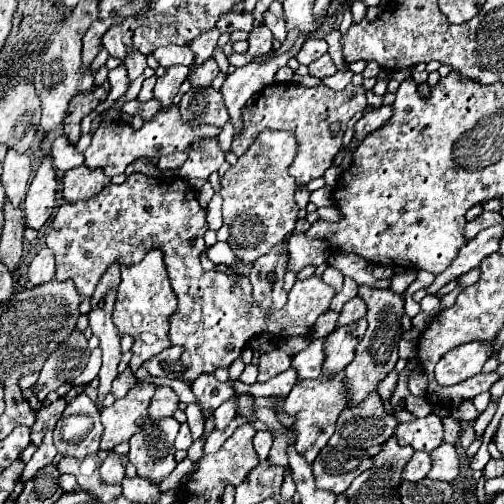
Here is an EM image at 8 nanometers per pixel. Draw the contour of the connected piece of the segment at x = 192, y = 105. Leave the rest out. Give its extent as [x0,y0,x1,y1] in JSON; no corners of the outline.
[179,87,229,127]

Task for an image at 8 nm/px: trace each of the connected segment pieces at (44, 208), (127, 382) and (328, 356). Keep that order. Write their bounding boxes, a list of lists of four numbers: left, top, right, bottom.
[[25,155,57,229],[111,367,135,399],[323,319,367,375]]

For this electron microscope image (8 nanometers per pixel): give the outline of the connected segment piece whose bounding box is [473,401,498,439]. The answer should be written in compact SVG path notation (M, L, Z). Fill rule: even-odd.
M490 401L486 410L482 414L480 414L477 420L475 421L473 428L476 434L476 439L483 436L486 427L488 426L496 412L497 406L498 402Z

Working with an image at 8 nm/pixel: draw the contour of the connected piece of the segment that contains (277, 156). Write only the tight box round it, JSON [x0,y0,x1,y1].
[217,131,299,265]

